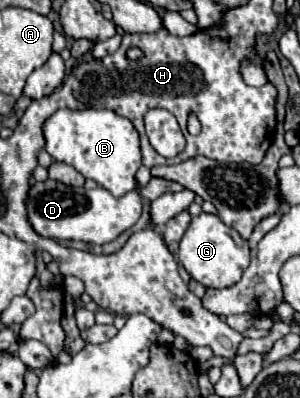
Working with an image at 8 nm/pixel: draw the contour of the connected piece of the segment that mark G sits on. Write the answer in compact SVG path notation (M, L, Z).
M206 212L192 218L184 238L180 240L178 260L184 264L188 274L206 288L228 288L240 282L244 272L240 248L232 240L230 228L216 214L206 214Z

